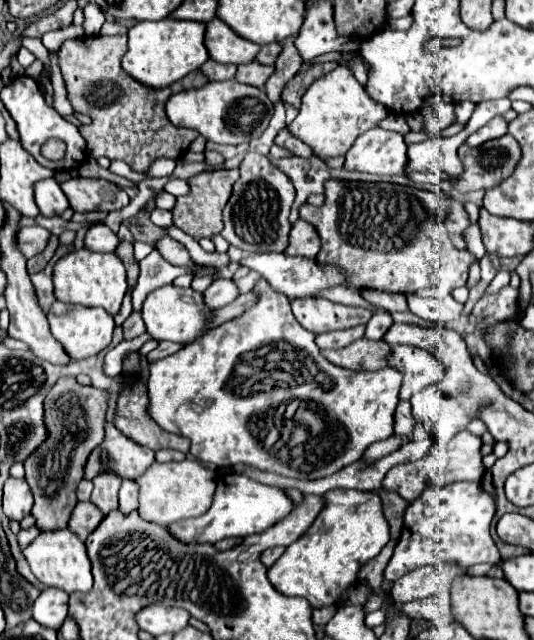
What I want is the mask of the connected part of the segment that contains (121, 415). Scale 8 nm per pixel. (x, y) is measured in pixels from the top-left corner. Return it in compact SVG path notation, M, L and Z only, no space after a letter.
M142 383L126 389L118 399L116 427L126 437L130 437L132 441L136 441L152 451L178 449L182 453L188 453L190 441L180 435L172 435L172 433L160 429L154 421L150 421L146 415L146 405L148 405L148 395L146 395L146 387Z

